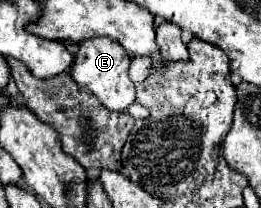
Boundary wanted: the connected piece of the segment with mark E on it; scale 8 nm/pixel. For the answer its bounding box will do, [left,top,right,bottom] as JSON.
[70,37,134,111]

